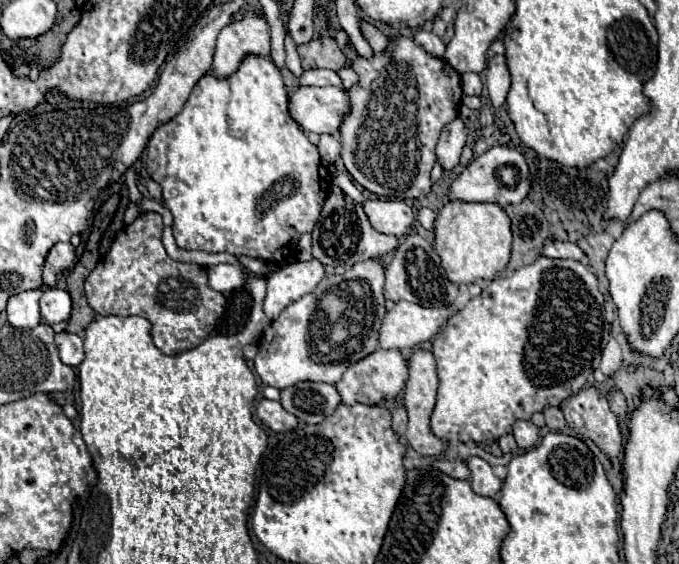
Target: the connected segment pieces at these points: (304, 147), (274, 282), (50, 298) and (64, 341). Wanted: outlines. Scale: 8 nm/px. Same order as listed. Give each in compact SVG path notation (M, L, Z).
M247 56L239 70L225 80L203 76L183 110L151 136L145 166L163 188L163 204L173 214L173 236L179 248L229 252L271 264L289 258L297 250L299 238L313 230L331 184L317 148L287 112L287 92L279 68L261 56Z
M317 260L291 262L267 278L267 296L263 312L269 320L275 320L285 306L313 292L313 288L325 276L325 268Z
M43 288L43 296L39 300L41 318L45 324L57 324L69 320L71 314L71 296L67 290L59 288Z
M67 332L57 334L55 340L57 340L61 362L71 368L77 368L83 360L83 340L77 334L67 334Z

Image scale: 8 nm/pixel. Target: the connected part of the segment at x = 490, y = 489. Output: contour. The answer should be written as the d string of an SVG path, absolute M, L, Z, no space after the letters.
M473 456L473 458L467 460L467 468L471 472L473 492L477 492L479 496L495 498L497 492L501 490L501 480L491 472L491 466L485 460Z

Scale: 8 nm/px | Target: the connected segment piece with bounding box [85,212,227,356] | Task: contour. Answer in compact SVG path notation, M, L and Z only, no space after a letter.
M143 212L133 224L117 232L107 256L85 280L87 304L99 316L143 316L151 322L153 344L167 356L199 346L227 309L223 294L207 286L207 272L199 264L171 260L161 244L163 220L157 212Z

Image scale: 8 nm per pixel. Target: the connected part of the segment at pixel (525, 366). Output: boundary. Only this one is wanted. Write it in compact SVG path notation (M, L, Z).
M539 256L533 264L519 268L513 276L505 276L505 278L495 278L489 282L487 288L483 288L483 292L475 298L469 300L469 304L465 308L461 308L459 312L455 312L455 316L451 316L445 324L445 328L435 336L433 340L433 356L437 360L437 374L441 368L441 376L439 376L439 390L437 390L437 404L431 416L431 430L437 438L453 442L453 440L463 440L469 438L473 442L489 442L489 440L497 440L503 434L511 432L511 424L515 420L529 420L535 412L541 412L547 406L559 406L563 404L571 394L577 394L587 376L593 374L595 366L597 366L597 358L601 356L601 338L603 338L603 304L605 298L597 288L597 278L595 274L583 266L581 262L575 260L553 260L553 258L545 258Z

